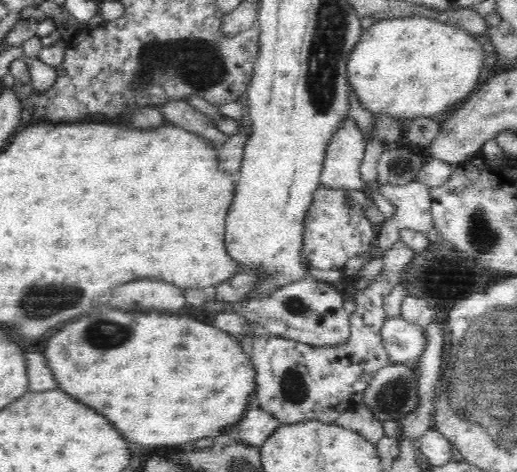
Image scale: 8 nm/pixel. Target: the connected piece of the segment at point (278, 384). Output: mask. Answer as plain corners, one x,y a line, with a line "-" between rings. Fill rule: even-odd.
403,240
393,243
391,248
383,254
383,272
364,291
352,296
356,308
350,317
352,330
349,340
343,346
313,348
300,342
285,340
261,332
248,341
248,353
255,365
255,371
257,371
257,378
255,378
258,386
256,400
258,407
263,412
273,417
275,421
279,421
281,425
296,424
312,419
331,424
337,421
344,410
362,403
361,395
373,380
375,373
390,363
389,353
385,349
381,336
381,328
388,317
383,308
383,299
399,284
401,274
413,260
414,254
415,252
409,249

